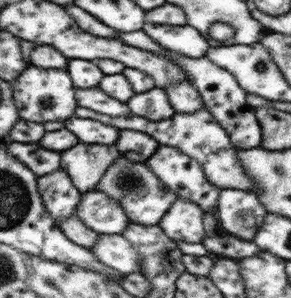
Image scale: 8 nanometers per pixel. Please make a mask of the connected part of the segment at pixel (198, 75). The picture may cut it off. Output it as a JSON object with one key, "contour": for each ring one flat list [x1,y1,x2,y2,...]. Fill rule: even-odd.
{"contour":[[142,30,138,32,126,32,120,34,120,38,124,44,136,46,142,50,148,50,165,57,170,57,177,65,180,65,186,72,187,78,195,89,200,93,203,98,205,108,208,112,220,123,220,127,228,133,231,144,238,150,252,150,260,146,262,141,262,127,258,124,258,119,255,115,255,109,251,108,246,102,247,92,236,82,234,75,223,68,220,68,216,63,208,60,205,56,202,58,190,58,171,50,162,50,159,44,156,44,152,38,148,38]]}

